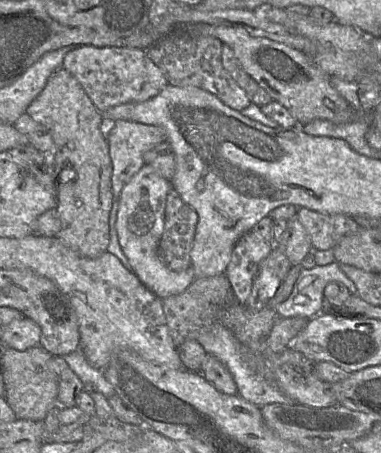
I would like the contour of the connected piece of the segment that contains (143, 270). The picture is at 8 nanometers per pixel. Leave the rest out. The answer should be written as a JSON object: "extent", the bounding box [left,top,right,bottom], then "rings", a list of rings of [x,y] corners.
{"extent":[116,164,196,299],"rings":[[[144,164],[123,187],[116,220],[118,240],[131,270],[160,299],[181,294],[196,278],[192,266],[184,271],[173,271],[157,254],[164,231],[166,199],[171,189],[171,181],[162,177],[151,165]]]}

